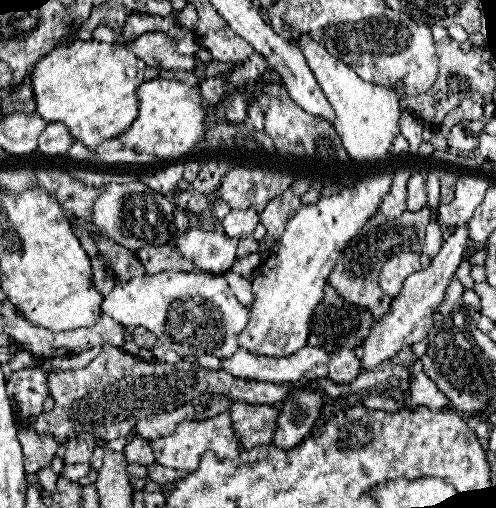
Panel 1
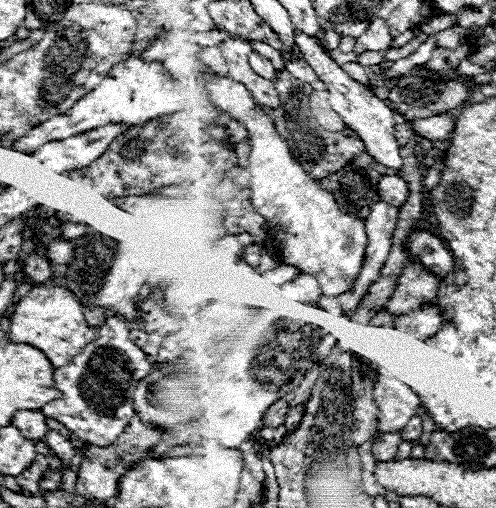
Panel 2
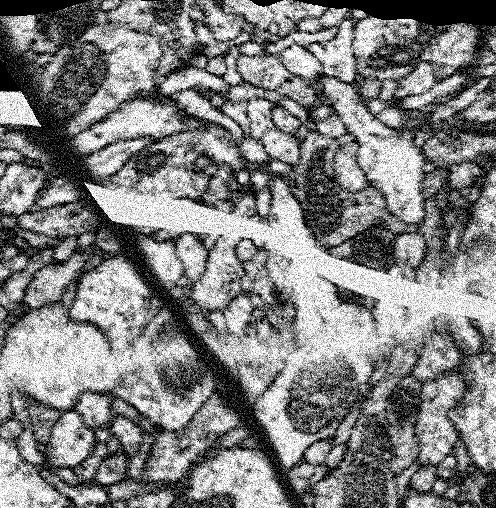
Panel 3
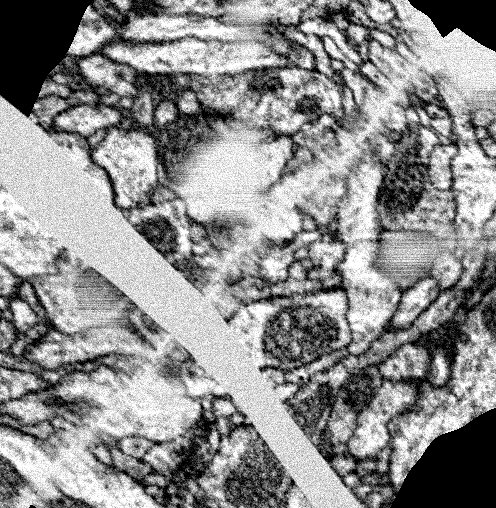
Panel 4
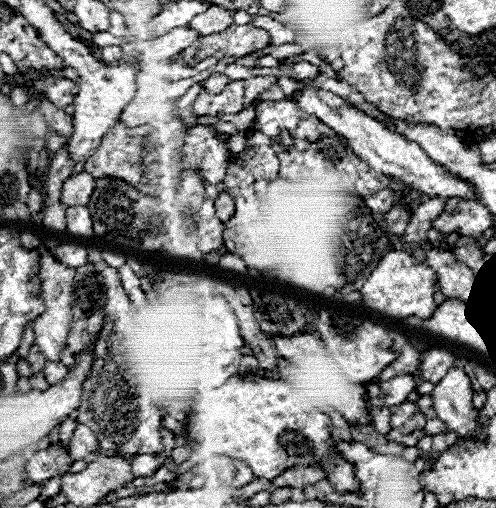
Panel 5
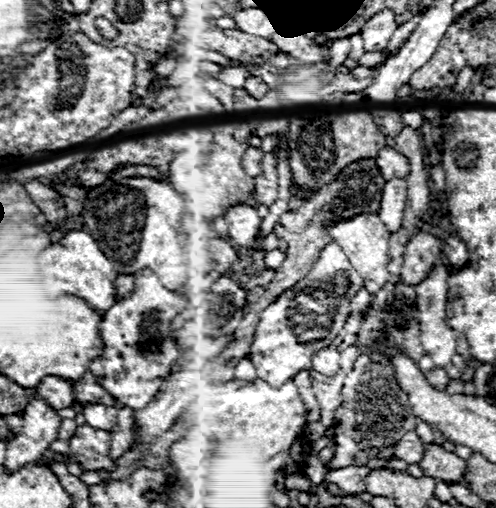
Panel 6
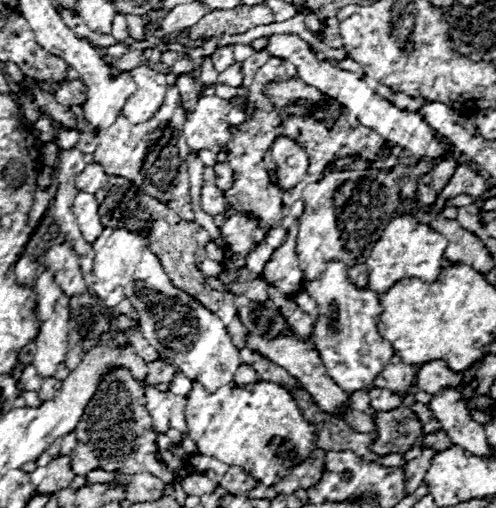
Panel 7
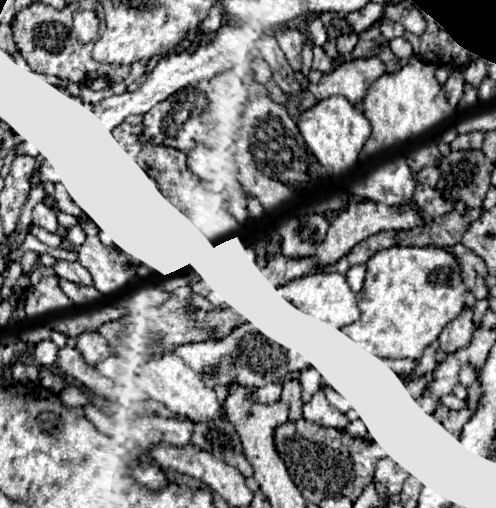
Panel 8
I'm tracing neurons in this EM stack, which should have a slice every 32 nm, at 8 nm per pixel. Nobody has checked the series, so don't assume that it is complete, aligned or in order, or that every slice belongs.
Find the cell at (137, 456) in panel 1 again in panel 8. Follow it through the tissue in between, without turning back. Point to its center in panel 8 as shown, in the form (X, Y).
(260, 504)

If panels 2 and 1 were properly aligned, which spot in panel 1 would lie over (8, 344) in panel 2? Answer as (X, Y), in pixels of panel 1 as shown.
(134, 85)

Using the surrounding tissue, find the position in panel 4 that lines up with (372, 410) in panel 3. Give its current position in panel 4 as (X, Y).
(332, 376)

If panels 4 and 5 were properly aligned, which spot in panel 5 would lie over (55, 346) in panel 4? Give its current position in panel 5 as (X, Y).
(355, 402)

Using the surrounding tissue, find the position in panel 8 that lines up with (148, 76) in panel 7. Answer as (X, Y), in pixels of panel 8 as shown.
(39, 300)

